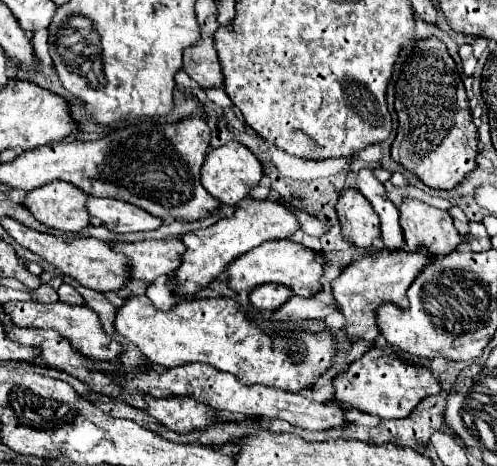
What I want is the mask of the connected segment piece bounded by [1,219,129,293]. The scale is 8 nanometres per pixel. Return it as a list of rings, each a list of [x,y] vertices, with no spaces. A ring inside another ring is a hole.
[[[3,219],[3,229],[25,249],[37,253],[41,259],[49,261],[53,267],[57,267],[63,275],[71,275],[77,279],[83,287],[95,289],[95,291],[117,291],[119,287],[125,285],[129,271],[127,271],[127,257],[111,251],[111,247],[99,239],[91,237],[75,237],[75,239],[63,239],[63,237],[53,237],[49,233],[39,233],[31,231],[29,227],[23,227],[23,223],[15,219]]]

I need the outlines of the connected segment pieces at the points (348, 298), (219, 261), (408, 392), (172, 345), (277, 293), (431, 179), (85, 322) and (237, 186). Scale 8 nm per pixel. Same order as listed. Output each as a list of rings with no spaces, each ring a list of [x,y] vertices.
[[[375,251],[369,253],[357,261],[353,261],[349,267],[341,271],[341,275],[333,281],[333,295],[337,301],[337,309],[345,315],[345,331],[349,335],[349,341],[365,341],[373,343],[379,335],[379,327],[375,321],[375,311],[381,301],[391,301],[395,305],[407,307],[407,289],[413,283],[413,279],[419,275],[419,271],[429,263],[427,251]]]
[[[243,199],[239,207],[235,207],[235,213],[231,219],[219,219],[215,225],[207,229],[197,229],[191,231],[183,237],[179,237],[185,243],[185,251],[181,255],[181,265],[173,273],[173,283],[175,283],[175,295],[185,297],[193,295],[199,289],[207,287],[213,277],[221,275],[221,271],[239,255],[251,251],[253,247],[259,247],[265,241],[275,241],[275,239],[287,239],[295,229],[297,229],[297,219],[291,211],[287,211],[281,203],[267,199],[267,201],[251,201]]]
[[[379,347],[369,349],[361,359],[353,361],[347,371],[339,373],[333,379],[333,387],[335,403],[347,403],[363,413],[377,415],[379,419],[403,419],[421,399],[441,391],[441,385],[429,367],[417,367],[409,361],[403,361],[395,353],[385,349],[381,351]]]
[[[131,295],[115,313],[115,331],[129,339],[147,361],[161,367],[183,363],[207,363],[219,371],[235,375],[243,385],[267,385],[283,391],[301,391],[331,367],[335,353],[331,331],[323,337],[311,333],[281,333],[275,337],[259,331],[247,321],[235,299],[185,299],[169,311],[159,311],[145,295]]]
[[[275,283],[261,285],[249,293],[249,301],[255,309],[269,309],[269,311],[279,309],[289,297],[291,297],[291,289],[285,285],[275,285]]]
[[[421,39],[415,43],[411,53],[401,53],[395,71],[393,71],[393,83],[395,83],[395,111],[399,115],[399,129],[395,143],[391,147],[391,157],[409,169],[415,177],[421,179],[431,189],[453,189],[457,187],[473,169],[475,159],[479,155],[477,151],[477,127],[471,119],[471,109],[467,107],[467,95],[463,81],[457,73],[455,61],[447,53],[445,45],[439,39]]]
[[[9,301],[3,305],[3,311],[13,319],[15,325],[19,327],[37,327],[37,329],[53,329],[59,335],[67,337],[71,347],[75,351],[81,351],[85,357],[95,359],[95,361],[111,361],[119,357],[123,351],[121,345],[105,335],[101,329],[99,317],[95,311],[91,311],[87,305],[69,305],[69,303],[39,303],[39,301]]]
[[[229,141],[213,151],[209,151],[203,169],[201,169],[201,183],[203,187],[221,203],[235,207],[247,193],[251,187],[255,187],[263,177],[263,169],[259,159],[243,145],[237,141]]]

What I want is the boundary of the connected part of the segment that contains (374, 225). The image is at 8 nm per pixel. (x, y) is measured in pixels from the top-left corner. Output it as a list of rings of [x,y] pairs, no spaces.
[[[347,189],[339,195],[339,201],[337,201],[337,215],[339,215],[339,221],[341,221],[341,229],[343,229],[343,237],[357,249],[369,253],[375,249],[375,241],[381,237],[379,235],[379,217],[375,215],[371,203],[359,195],[357,189]]]

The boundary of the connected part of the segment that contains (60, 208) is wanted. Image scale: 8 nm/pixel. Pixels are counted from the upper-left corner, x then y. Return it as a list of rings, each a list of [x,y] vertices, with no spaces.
[[[53,181],[27,193],[25,207],[45,225],[63,231],[83,231],[91,227],[91,215],[87,213],[85,191],[79,191],[73,183]]]

